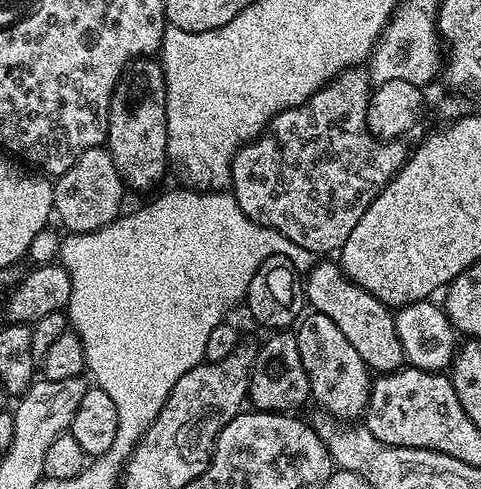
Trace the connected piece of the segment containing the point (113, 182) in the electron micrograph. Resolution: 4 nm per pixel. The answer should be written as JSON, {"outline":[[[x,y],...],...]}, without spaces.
{"outline":[[[107,148],[91,149],[82,151],[74,167],[70,167],[70,171],[66,171],[61,177],[55,178],[52,187],[52,208],[55,216],[57,218],[60,216],[60,221],[65,225],[68,233],[89,233],[106,227],[121,216],[120,204],[124,201],[124,193],[126,194],[126,186],[118,175],[118,167],[114,167],[114,159],[109,155]]]}

